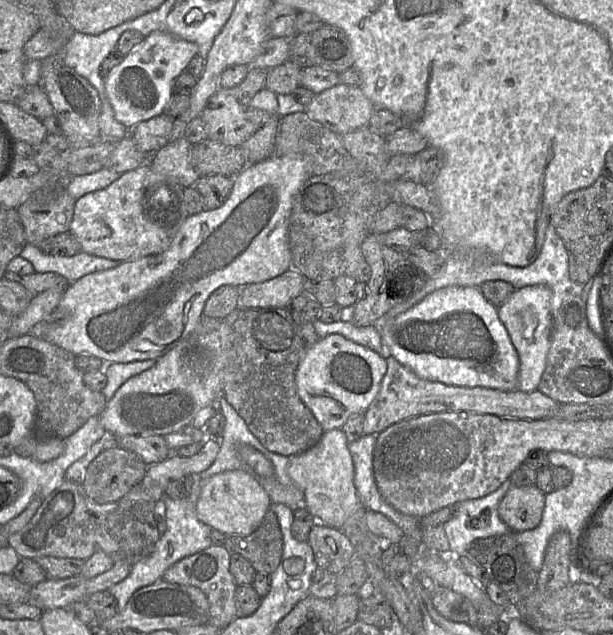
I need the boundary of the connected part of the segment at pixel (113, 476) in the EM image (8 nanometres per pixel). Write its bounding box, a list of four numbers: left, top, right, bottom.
[81,447,148,504]

